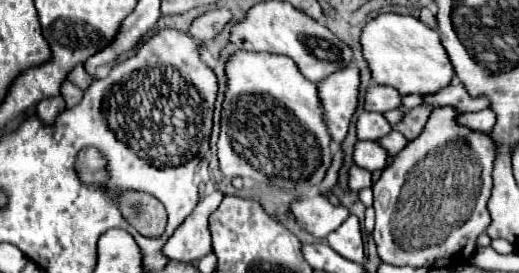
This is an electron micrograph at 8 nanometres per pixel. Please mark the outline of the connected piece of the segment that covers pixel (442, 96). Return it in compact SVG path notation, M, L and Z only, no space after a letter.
M454 79L446 89L440 89L436 95L424 97L424 101L432 103L432 105L450 105L450 107L456 107L460 113L482 111L482 109L490 107L490 101L486 97L472 97L458 79Z

